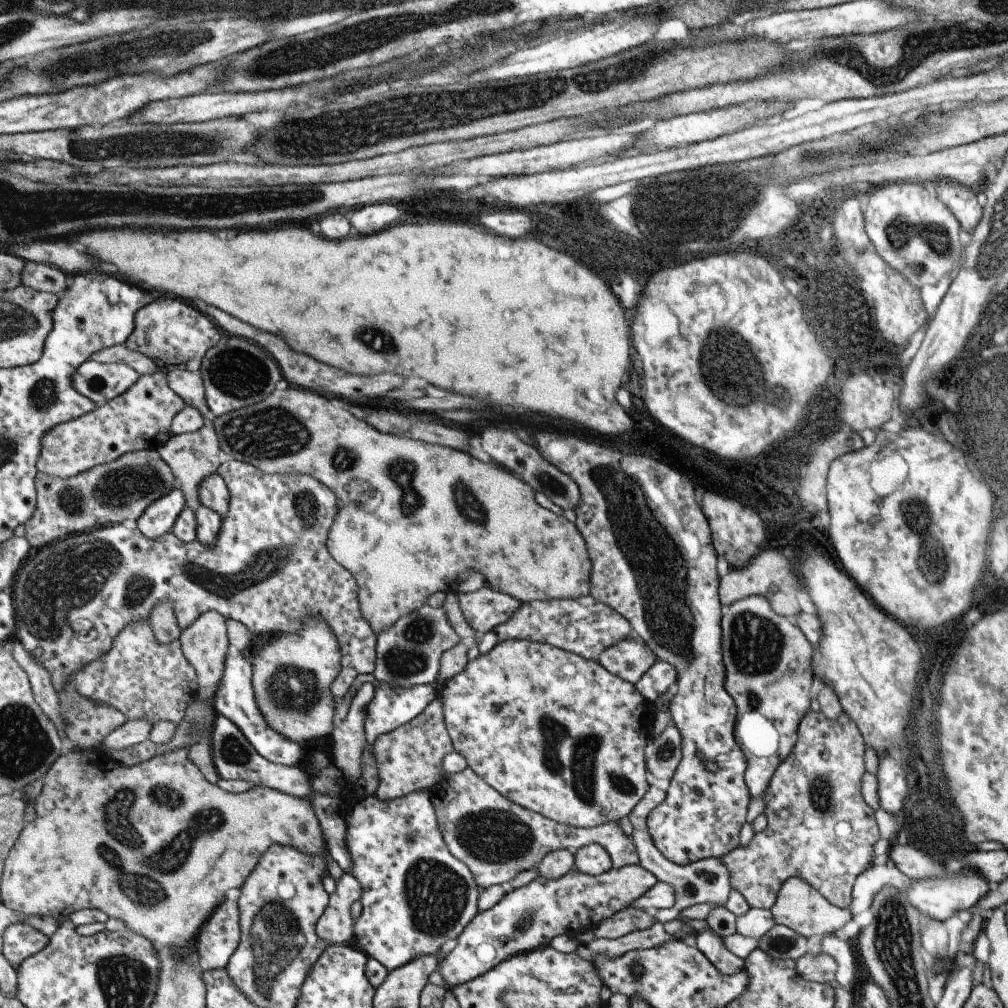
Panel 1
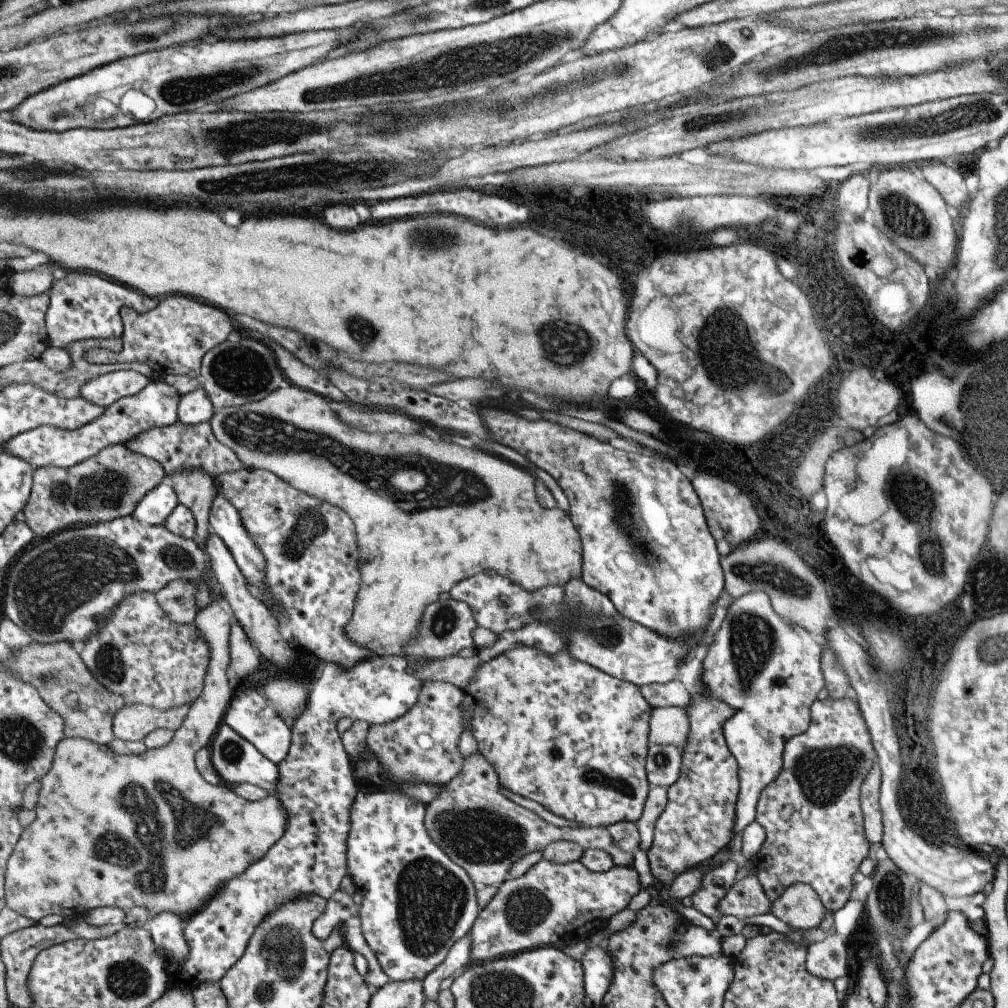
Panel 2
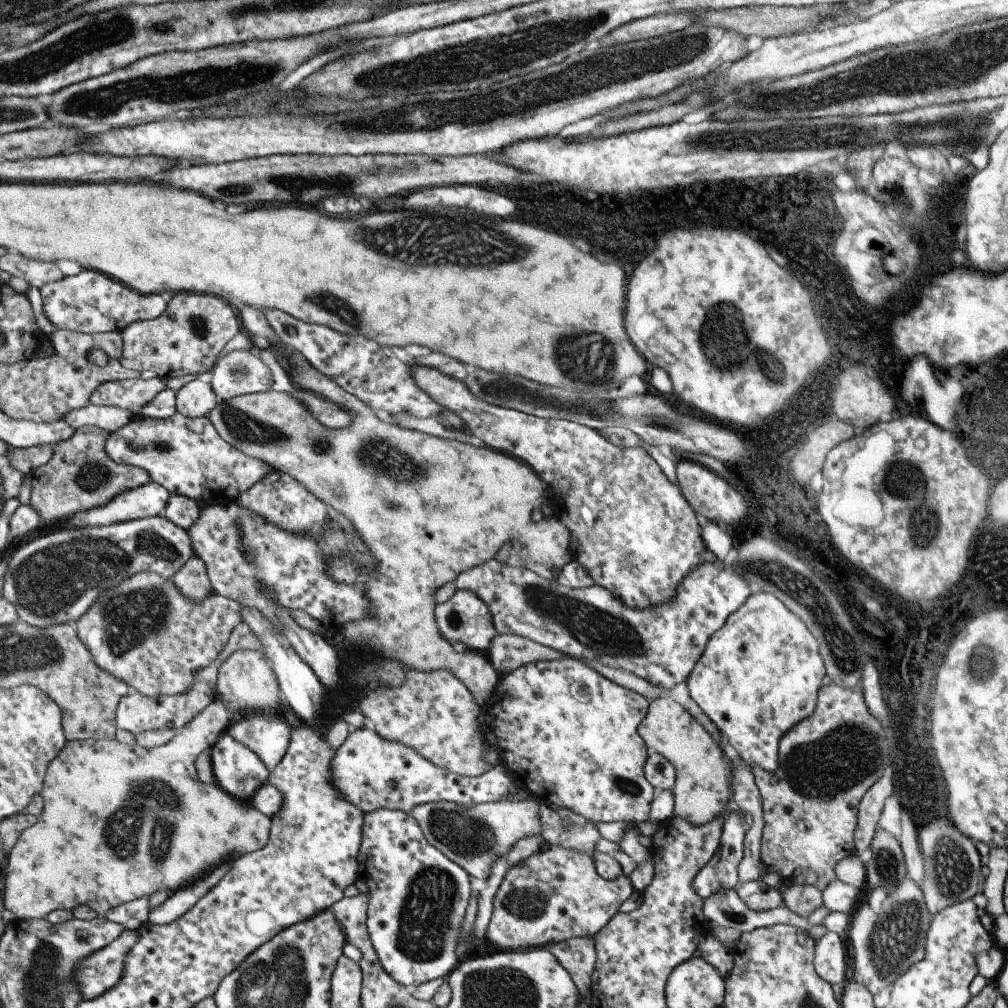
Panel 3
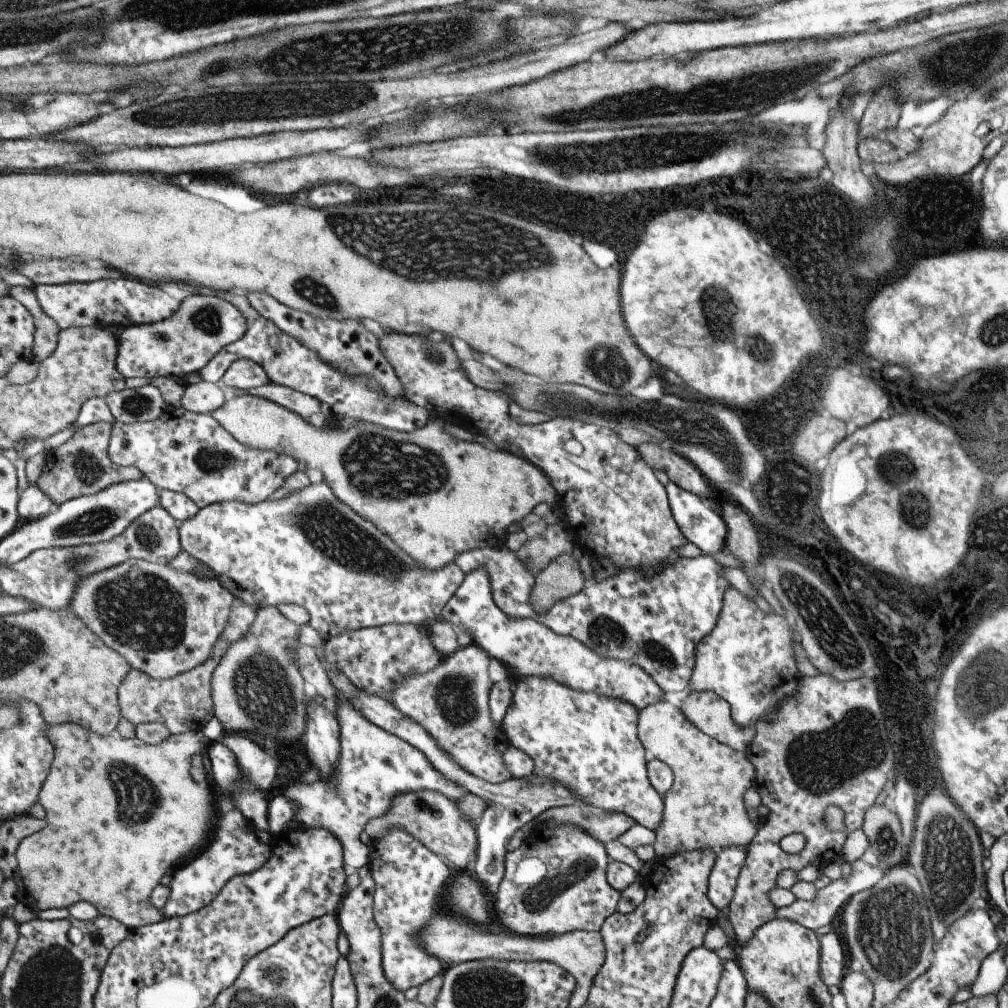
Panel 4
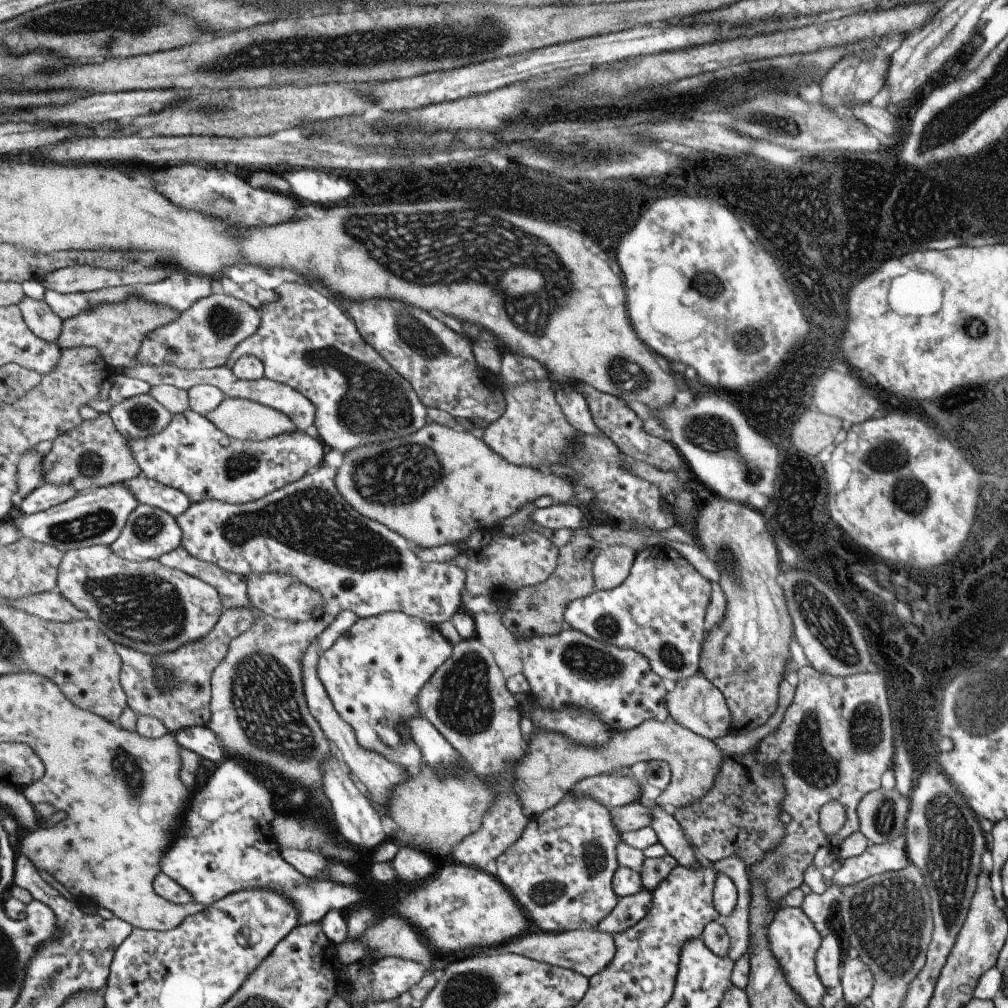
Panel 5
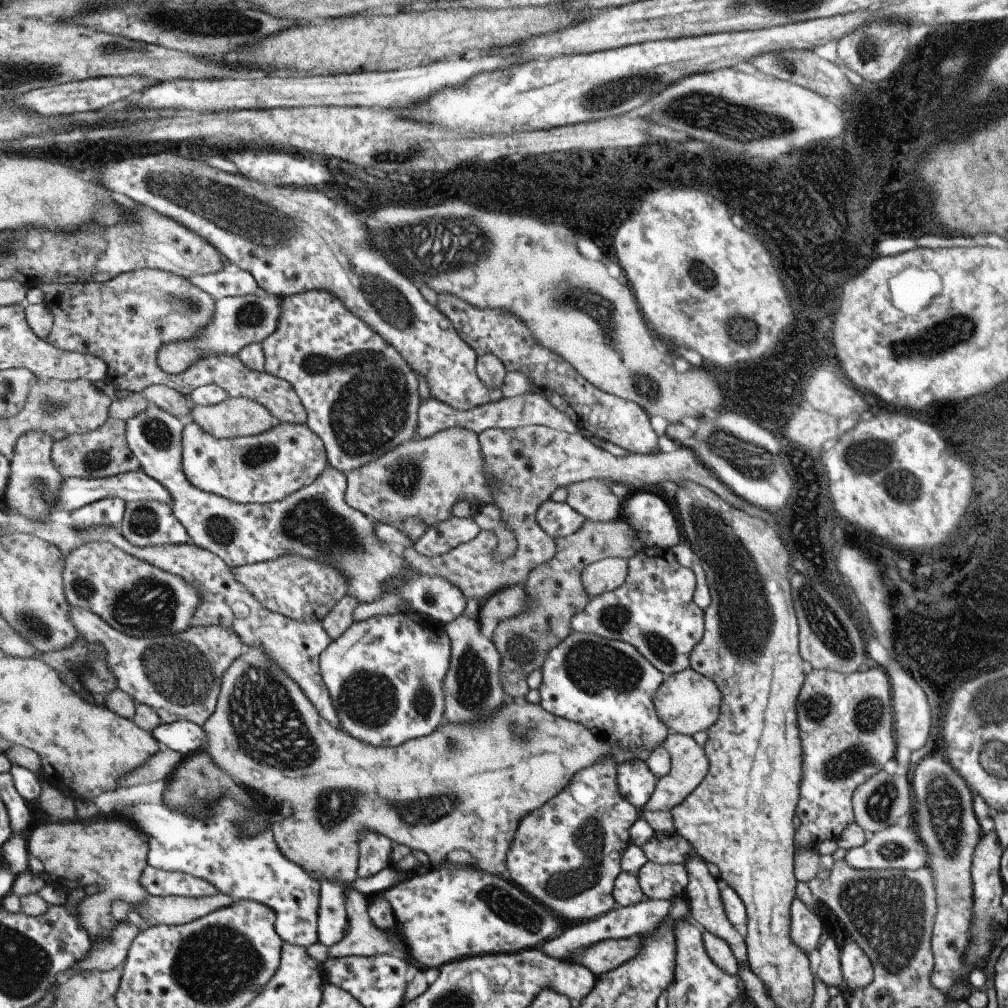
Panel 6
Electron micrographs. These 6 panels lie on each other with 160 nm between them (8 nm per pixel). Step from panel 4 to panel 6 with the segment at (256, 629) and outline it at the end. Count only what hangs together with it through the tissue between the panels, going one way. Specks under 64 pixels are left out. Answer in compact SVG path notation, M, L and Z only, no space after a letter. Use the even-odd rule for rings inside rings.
M247 647L245 653L241 655L233 665L227 669L222 680L222 689L220 692L219 702L215 712L209 717L209 720L202 726L205 734L207 734L206 750L212 756L213 762L221 767L231 778L235 779L242 787L247 788L251 793L258 792L265 795L275 802L289 802L291 815L287 818L274 817L271 822L271 832L274 841L278 845L278 849L292 863L295 863L299 868L302 868L312 879L319 881L325 879L342 886L344 889L344 907L348 918L348 926L343 938L334 945L327 948L327 959L334 959L346 956L373 956L378 954L388 954L397 958L405 958L404 951L407 950L405 942L401 936L395 932L387 932L373 926L369 916L367 915L367 907L369 904L369 895L354 889L352 883L357 878L356 870L358 867L358 838L361 830L365 832L377 832L381 836L387 837L391 842L399 842L408 846L413 851L422 852L429 862L443 861L448 852L461 850L468 852L472 858L472 866L477 870L499 875L504 879L508 879L506 867L506 852L509 850L512 838L514 837L519 821L534 808L539 808L544 802L553 798L567 783L570 782L572 774L575 771L581 770L583 767L589 766L591 763L600 761L603 757L611 757L617 764L621 764L627 759L643 758L648 750L634 749L626 751L617 745L611 745L608 742L601 742L596 736L591 734L585 726L578 722L567 720L563 717L555 716L543 710L539 703L530 703L523 701L522 704L517 704L513 699L507 700L498 706L491 714L485 718L477 719L476 721L450 723L443 720L444 723L439 730L422 737L409 739L403 744L395 747L376 747L362 740L353 738L341 729L336 729L330 722L327 722L317 710L315 706L305 695L305 692L298 686L298 683L293 682L284 671L266 654L262 647ZM669 733L661 744L666 748L670 758L670 769L667 774L656 780L654 789L642 806L645 811L669 811L677 806L702 780L708 769L708 760L701 745L697 745L693 738L687 735Z

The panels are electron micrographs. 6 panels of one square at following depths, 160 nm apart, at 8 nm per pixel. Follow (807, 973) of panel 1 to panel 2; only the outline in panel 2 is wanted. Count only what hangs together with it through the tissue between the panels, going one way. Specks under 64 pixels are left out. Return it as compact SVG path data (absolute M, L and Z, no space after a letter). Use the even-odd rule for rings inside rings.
M827 934L823 940L806 946L805 968L813 976L830 980L843 978L847 972L845 942L836 934Z

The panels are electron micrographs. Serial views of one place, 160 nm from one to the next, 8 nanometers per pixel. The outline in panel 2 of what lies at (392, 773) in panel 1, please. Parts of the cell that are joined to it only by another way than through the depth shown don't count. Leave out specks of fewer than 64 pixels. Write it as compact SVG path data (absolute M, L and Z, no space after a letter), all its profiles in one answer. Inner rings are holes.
M423 681L409 710L395 720L368 725L364 742L392 781L423 781L445 785L460 773L463 758L458 751L458 740L463 729L463 695L460 688L448 682Z

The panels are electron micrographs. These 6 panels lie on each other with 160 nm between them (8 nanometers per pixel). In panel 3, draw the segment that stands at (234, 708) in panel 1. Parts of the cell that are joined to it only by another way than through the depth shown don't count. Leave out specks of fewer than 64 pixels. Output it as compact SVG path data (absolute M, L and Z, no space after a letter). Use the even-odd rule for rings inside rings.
M278 713L243 715L227 732L254 750L270 770L282 760L290 739L290 728Z

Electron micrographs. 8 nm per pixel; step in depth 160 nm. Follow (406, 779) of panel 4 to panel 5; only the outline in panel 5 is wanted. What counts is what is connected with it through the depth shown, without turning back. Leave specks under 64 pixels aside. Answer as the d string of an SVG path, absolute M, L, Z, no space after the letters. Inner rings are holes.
M391 611L378 614L374 617L357 619L347 631L339 635L330 648L323 651L322 655L318 658L318 677L321 679L322 685L325 687L326 693L331 699L337 714L339 714L339 716L353 729L355 738L361 748L366 748L367 750L372 750L373 752L380 754L383 758L386 758L389 762L398 764L404 770L411 768L418 769L423 765L420 750L413 742L408 728L404 725L404 721L409 721L414 714L413 711L418 708L416 696L419 689L429 680L429 677L435 672L435 669L437 669L438 666L441 666L441 664L451 656L451 651L452 645L449 644L446 638L443 638L443 635L440 633L440 630L436 625L426 623L420 618L412 617L399 611Z

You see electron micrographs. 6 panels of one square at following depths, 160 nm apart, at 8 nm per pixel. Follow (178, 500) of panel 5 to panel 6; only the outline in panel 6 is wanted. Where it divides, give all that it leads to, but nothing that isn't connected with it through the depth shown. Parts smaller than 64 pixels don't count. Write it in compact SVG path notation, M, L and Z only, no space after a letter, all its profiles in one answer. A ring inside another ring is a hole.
M143 468L136 471L129 471L105 478L83 478L71 477L64 481L60 490L57 503L53 502L52 512L73 512L91 503L109 497L119 497L129 501L159 501L169 503L172 506L172 496L169 490L163 486L155 477L146 473Z

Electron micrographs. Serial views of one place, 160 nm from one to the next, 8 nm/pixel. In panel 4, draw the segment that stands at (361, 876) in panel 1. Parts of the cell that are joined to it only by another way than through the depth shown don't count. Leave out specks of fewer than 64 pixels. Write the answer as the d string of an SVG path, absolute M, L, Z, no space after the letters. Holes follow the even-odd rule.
M395 828L370 844L366 864L374 882L372 915L381 935L382 973L393 988L403 993L445 968L439 959L422 949L418 932L431 917L443 912L442 902L449 892L455 870L418 839Z

